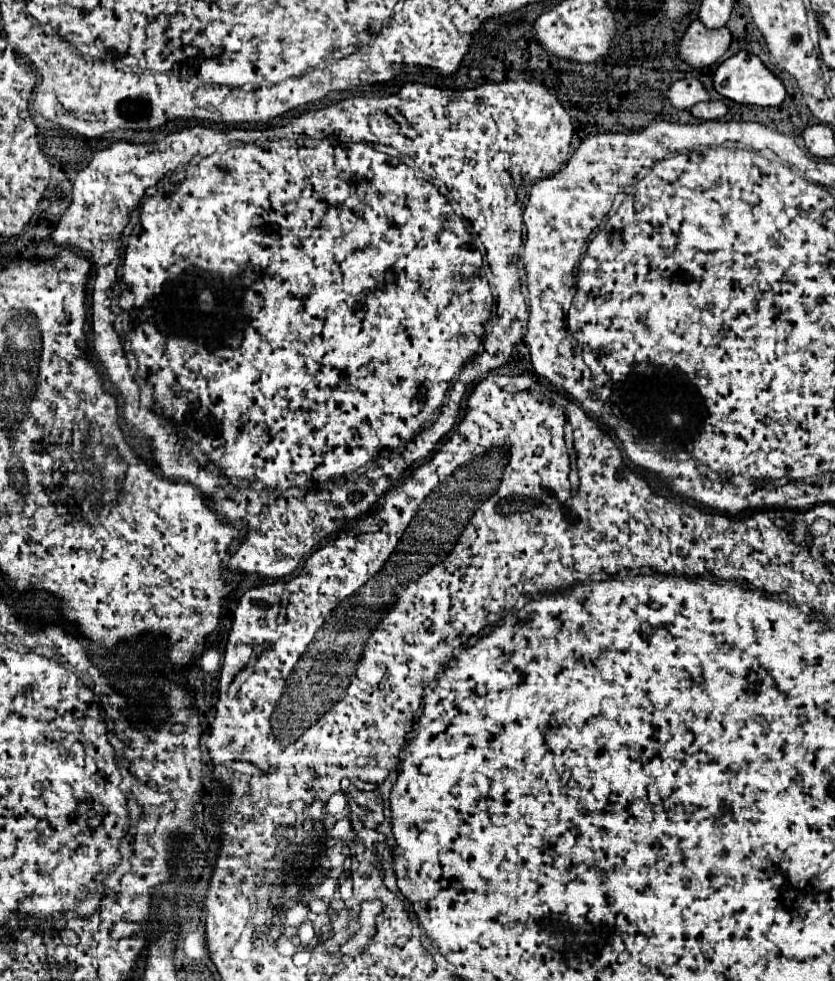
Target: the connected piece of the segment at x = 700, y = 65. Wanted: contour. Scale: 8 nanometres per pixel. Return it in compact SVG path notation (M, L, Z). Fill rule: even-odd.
M693 21L677 47L677 57L695 69L705 69L729 49L729 43L731 33L727 27L703 29L699 21Z

